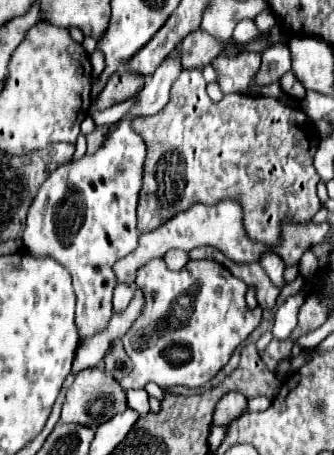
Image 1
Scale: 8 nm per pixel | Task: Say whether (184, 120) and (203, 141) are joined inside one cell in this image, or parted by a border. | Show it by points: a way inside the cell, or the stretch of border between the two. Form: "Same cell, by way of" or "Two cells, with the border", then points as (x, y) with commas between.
Same cell, by way of (198, 126)

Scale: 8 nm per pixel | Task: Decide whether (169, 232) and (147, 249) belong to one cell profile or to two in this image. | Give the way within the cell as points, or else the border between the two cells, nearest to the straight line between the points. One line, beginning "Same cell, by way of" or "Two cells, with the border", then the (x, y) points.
Same cell, by way of (160, 240)

